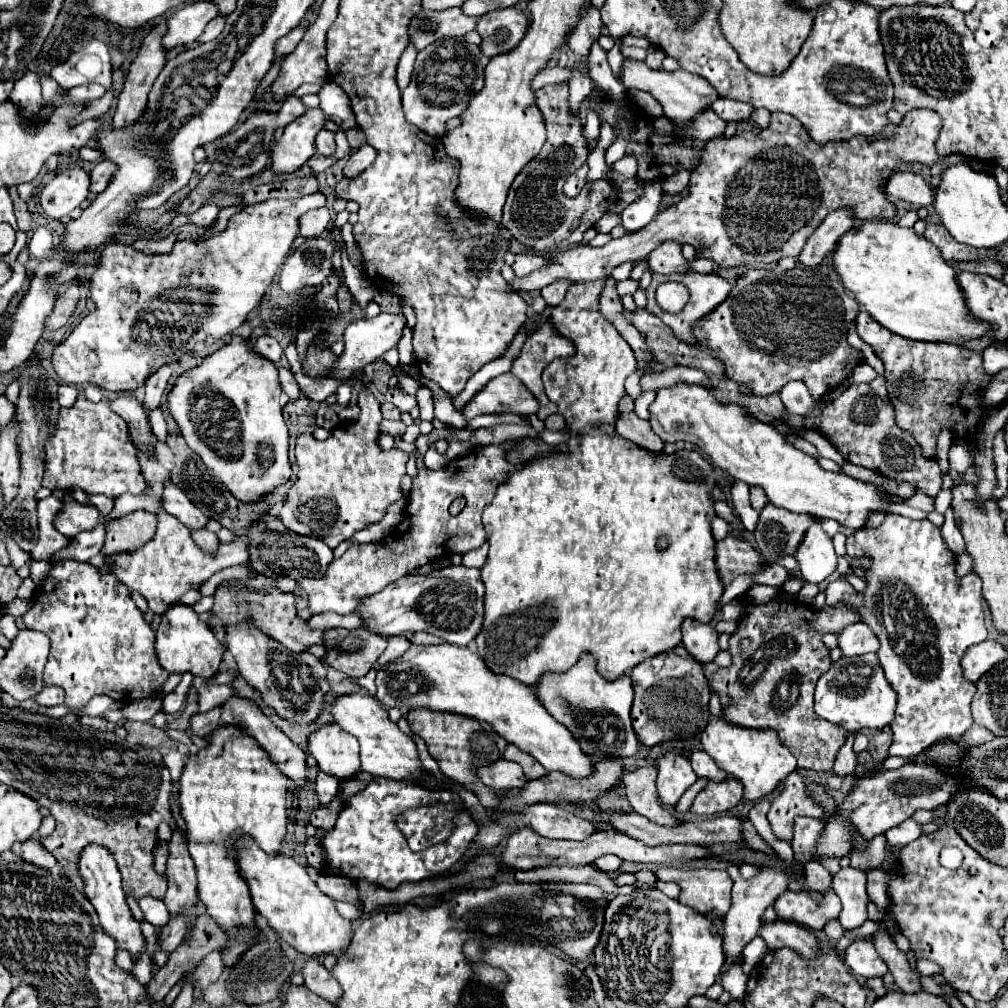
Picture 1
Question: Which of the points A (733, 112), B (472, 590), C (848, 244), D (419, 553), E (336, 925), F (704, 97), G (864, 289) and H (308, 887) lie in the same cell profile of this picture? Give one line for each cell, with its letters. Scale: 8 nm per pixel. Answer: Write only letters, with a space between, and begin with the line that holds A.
A
B
C G
D
E H
F

